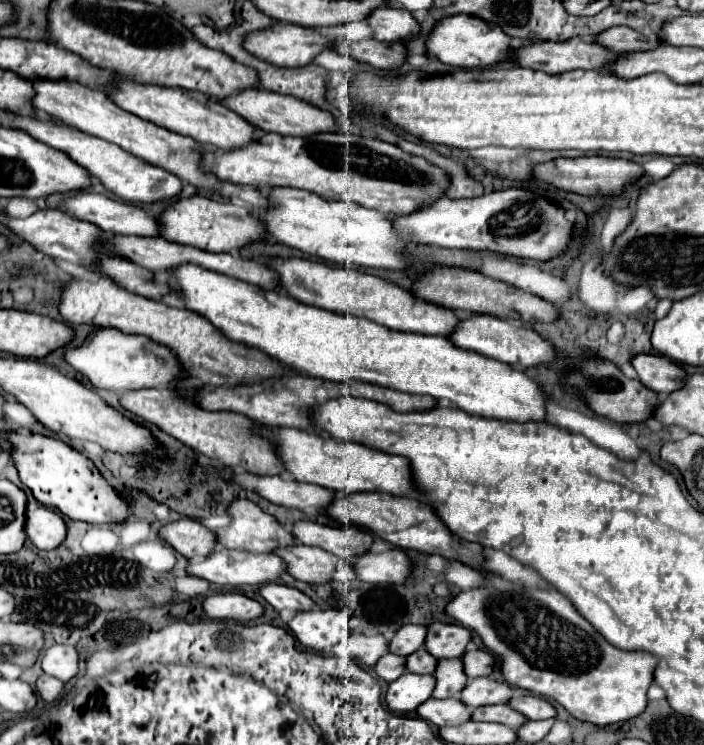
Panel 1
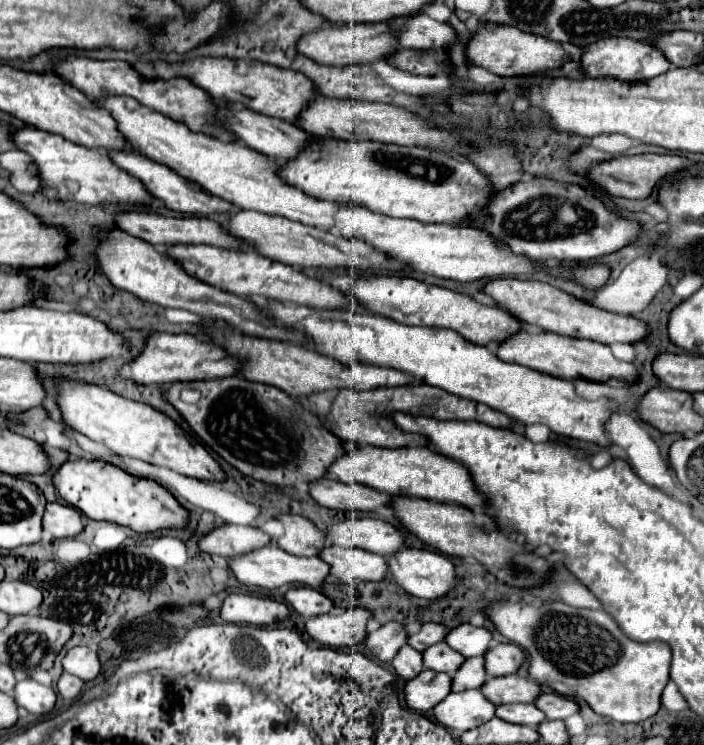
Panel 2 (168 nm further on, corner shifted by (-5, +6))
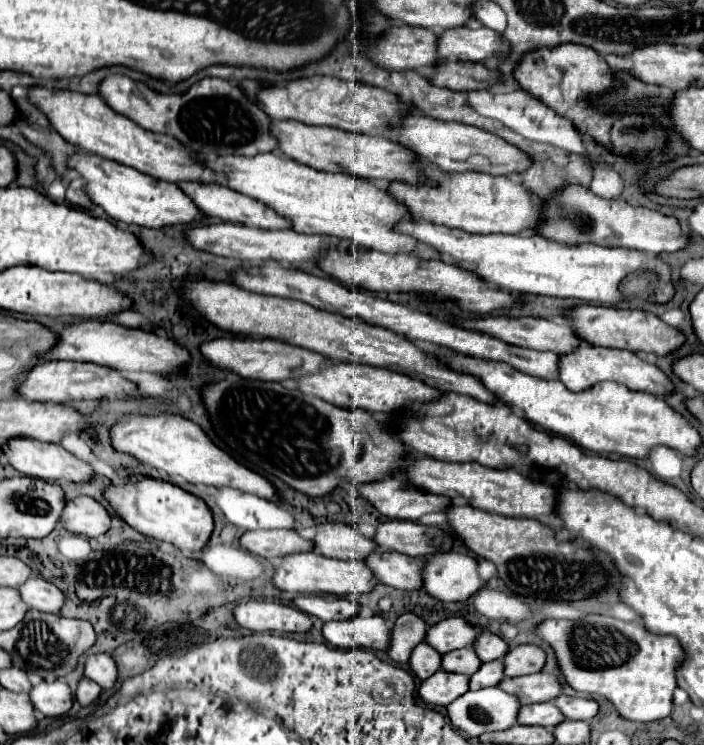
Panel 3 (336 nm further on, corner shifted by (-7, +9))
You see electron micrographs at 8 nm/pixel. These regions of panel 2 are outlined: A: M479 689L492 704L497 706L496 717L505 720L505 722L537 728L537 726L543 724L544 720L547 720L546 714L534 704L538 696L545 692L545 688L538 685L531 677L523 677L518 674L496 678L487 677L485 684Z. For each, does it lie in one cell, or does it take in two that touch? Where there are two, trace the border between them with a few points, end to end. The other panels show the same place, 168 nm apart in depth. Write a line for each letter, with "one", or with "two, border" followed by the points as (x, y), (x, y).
A: two, border (533, 703), (513, 702), (497, 706)

